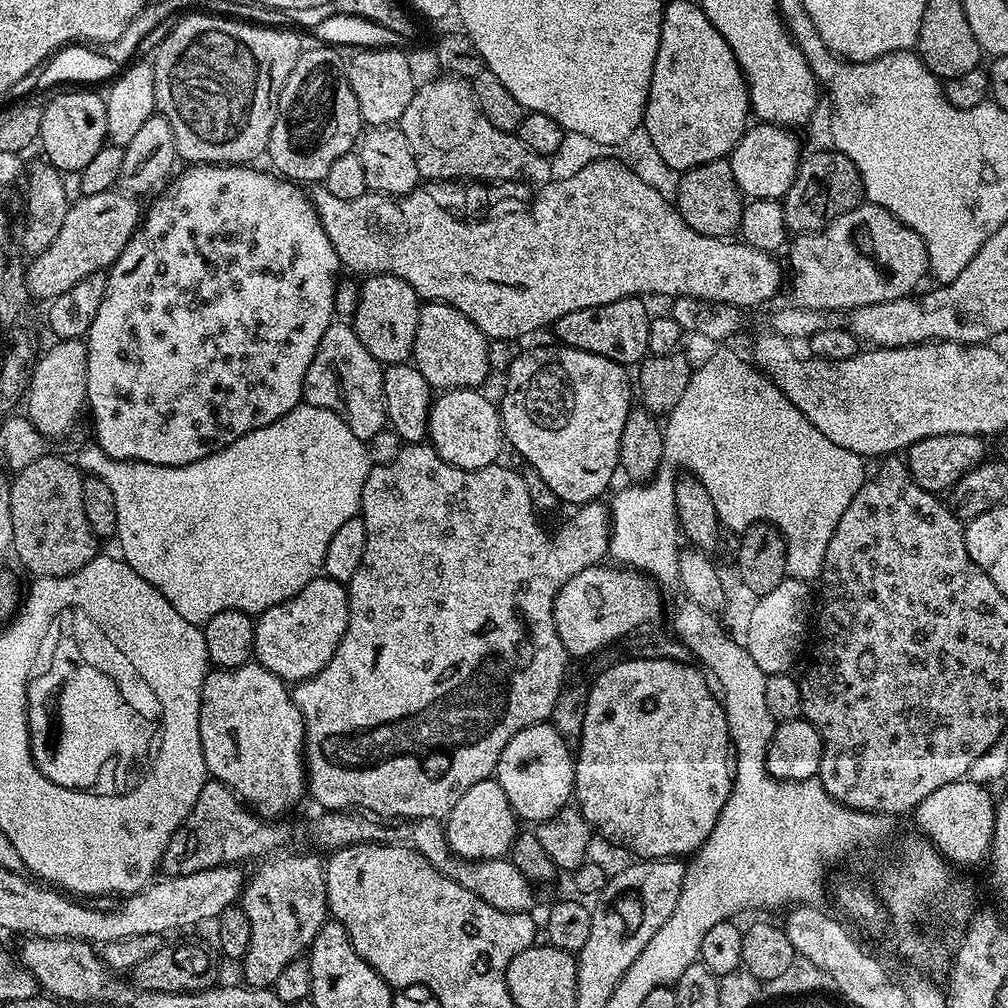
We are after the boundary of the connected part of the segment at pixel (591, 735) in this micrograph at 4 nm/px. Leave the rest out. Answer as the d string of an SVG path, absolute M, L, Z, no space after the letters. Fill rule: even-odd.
M666 658L657 660L627 659L610 665L596 681L591 682L588 689L588 700L585 702L584 708L585 721L582 724L581 736L578 741L580 752L578 748L574 756L576 766L574 800L586 818L586 822L591 824L599 835L601 832L610 843L617 844L618 847L625 848L628 852L633 852L633 857L645 860L688 858L699 852L703 844L710 838L710 834L722 814L722 806L726 806L726 798L732 789L734 768L730 763L730 741L724 705L721 697L714 691L709 677L695 663L692 663L693 665L683 664L680 660L666 660Z

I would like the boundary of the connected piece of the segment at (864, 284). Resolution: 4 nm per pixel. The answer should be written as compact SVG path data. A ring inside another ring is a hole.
M867 202L834 218L834 222L830 222L830 226L826 226L821 232L797 235L787 245L787 252L786 268L787 271L788 268L792 271L791 303L798 308L809 308L819 312L847 314L854 308L900 300L903 296L913 295L915 288L912 287L930 272L928 251L920 235L894 214L890 214L890 210Z

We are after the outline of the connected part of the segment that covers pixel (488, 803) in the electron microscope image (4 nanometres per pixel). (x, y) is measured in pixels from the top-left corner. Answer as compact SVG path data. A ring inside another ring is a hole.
M494 778L474 782L446 817L448 844L464 860L499 860L512 851L518 831L518 817L506 798L506 790Z

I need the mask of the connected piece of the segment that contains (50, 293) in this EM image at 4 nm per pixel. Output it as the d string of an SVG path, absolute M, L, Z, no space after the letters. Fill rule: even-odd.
M119 190L80 196L71 205L65 222L62 223L61 232L54 238L54 242L50 243L50 246L46 246L40 253L33 255L28 260L29 264L27 261L24 273L27 295L29 297L37 296L38 299L44 300L43 302L50 302L58 294L66 294L66 290L70 290L70 286L78 286L78 282L82 282L82 278L111 268L112 263L122 254L126 242L130 242L130 238L140 226L142 219L140 203L141 201L137 197Z

